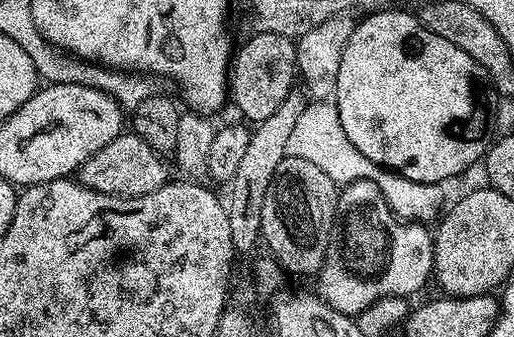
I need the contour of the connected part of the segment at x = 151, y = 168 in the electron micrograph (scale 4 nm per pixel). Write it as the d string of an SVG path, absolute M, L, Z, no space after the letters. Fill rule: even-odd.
M123 131L108 147L100 147L96 155L92 155L78 169L77 180L97 193L113 197L139 197L156 191L161 185L171 180L172 173L165 165L163 154L156 152L142 137L132 131Z

